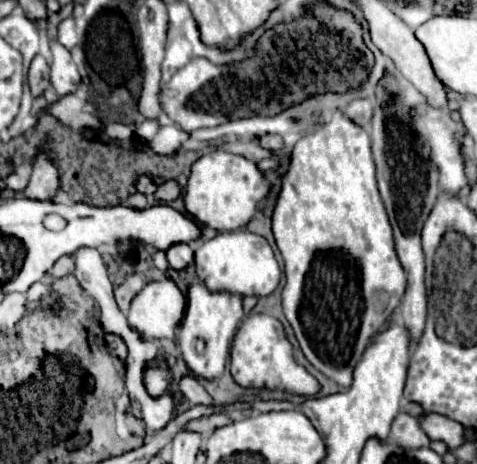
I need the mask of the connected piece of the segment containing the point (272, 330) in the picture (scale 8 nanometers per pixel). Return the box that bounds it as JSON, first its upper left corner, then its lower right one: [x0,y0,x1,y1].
[230,314,322,398]

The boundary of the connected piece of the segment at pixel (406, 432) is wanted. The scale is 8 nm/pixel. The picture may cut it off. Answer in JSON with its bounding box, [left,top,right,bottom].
[390,412,430,448]

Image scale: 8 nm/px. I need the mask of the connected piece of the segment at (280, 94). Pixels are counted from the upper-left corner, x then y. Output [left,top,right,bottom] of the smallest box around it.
[160,2,374,132]

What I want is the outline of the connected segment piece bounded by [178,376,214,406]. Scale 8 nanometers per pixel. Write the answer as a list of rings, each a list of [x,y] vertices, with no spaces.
[[[186,376],[184,380],[180,380],[178,384],[182,396],[190,402],[190,404],[204,404],[204,406],[214,406],[214,400],[210,398],[210,394],[200,386],[200,382],[194,376]]]

